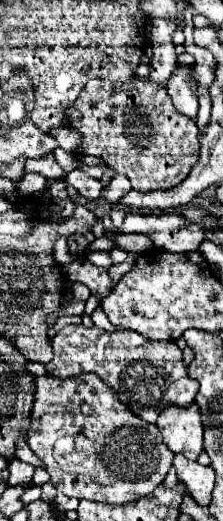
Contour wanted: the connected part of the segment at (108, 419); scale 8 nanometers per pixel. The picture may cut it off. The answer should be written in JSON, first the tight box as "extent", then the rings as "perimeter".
{"extent":[28,373,174,505],"perimeter":[[[96,373],[68,379],[44,375],[34,385],[28,445],[44,463],[56,491],[76,499],[122,505],[152,493],[164,481],[174,453],[164,445],[158,427],[136,417]]]}

